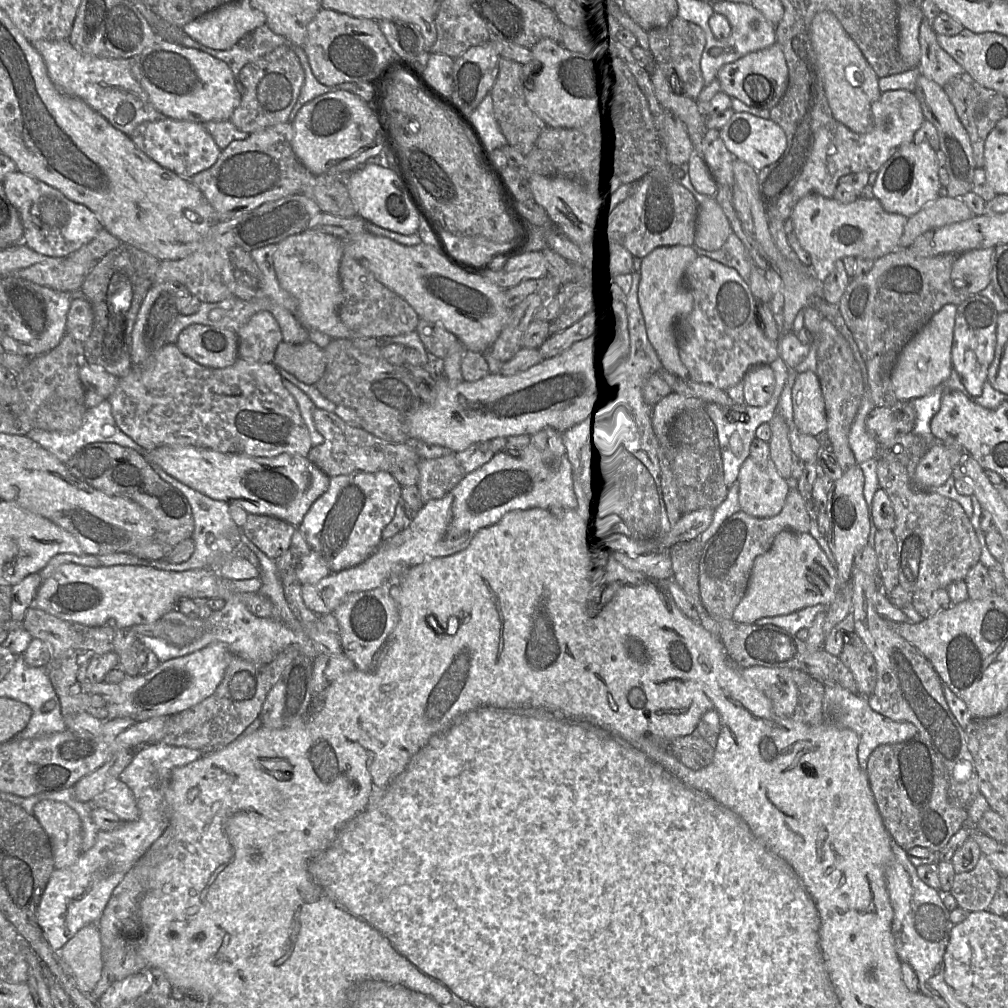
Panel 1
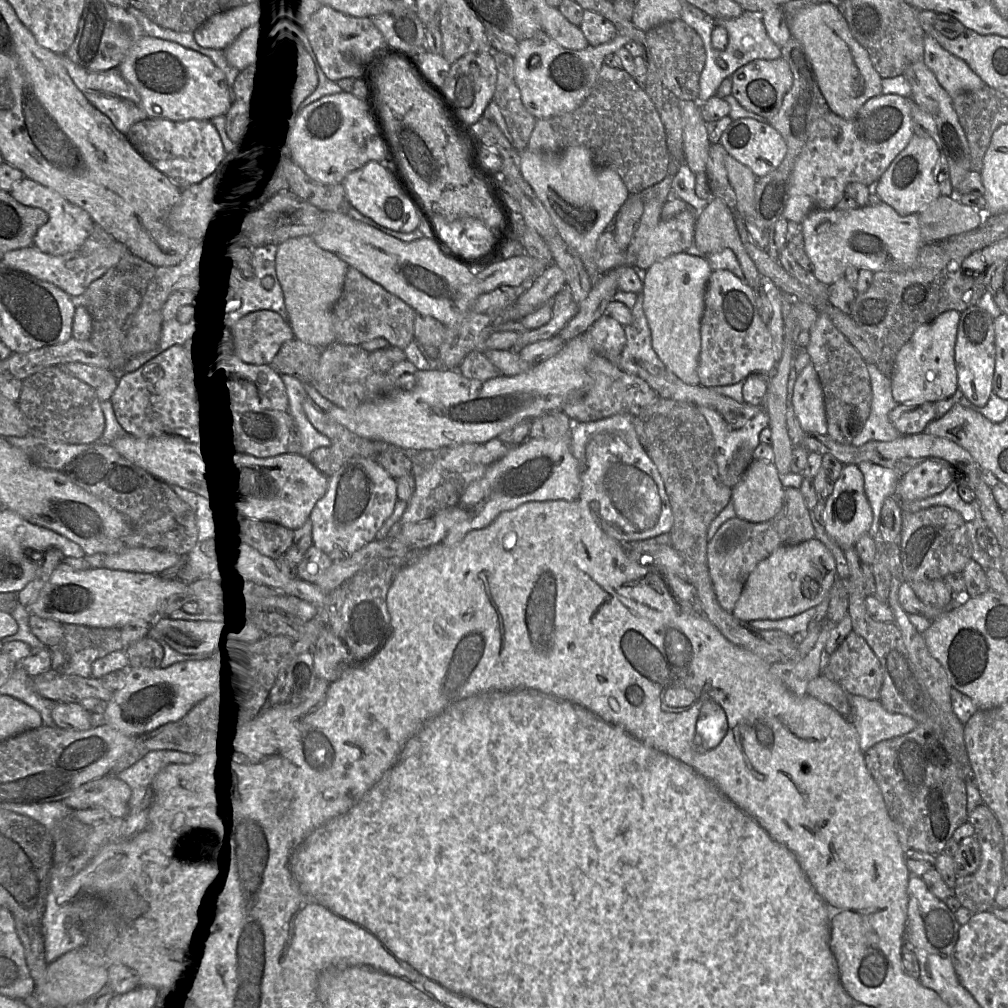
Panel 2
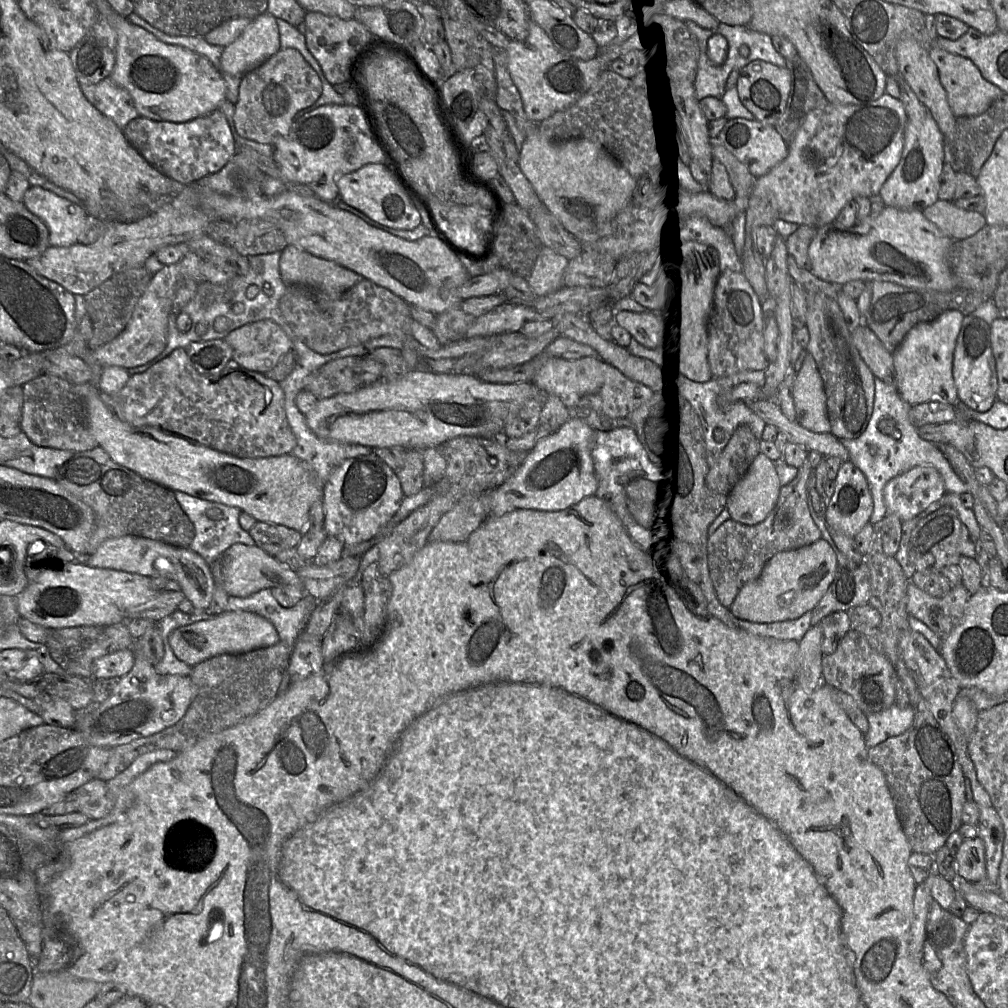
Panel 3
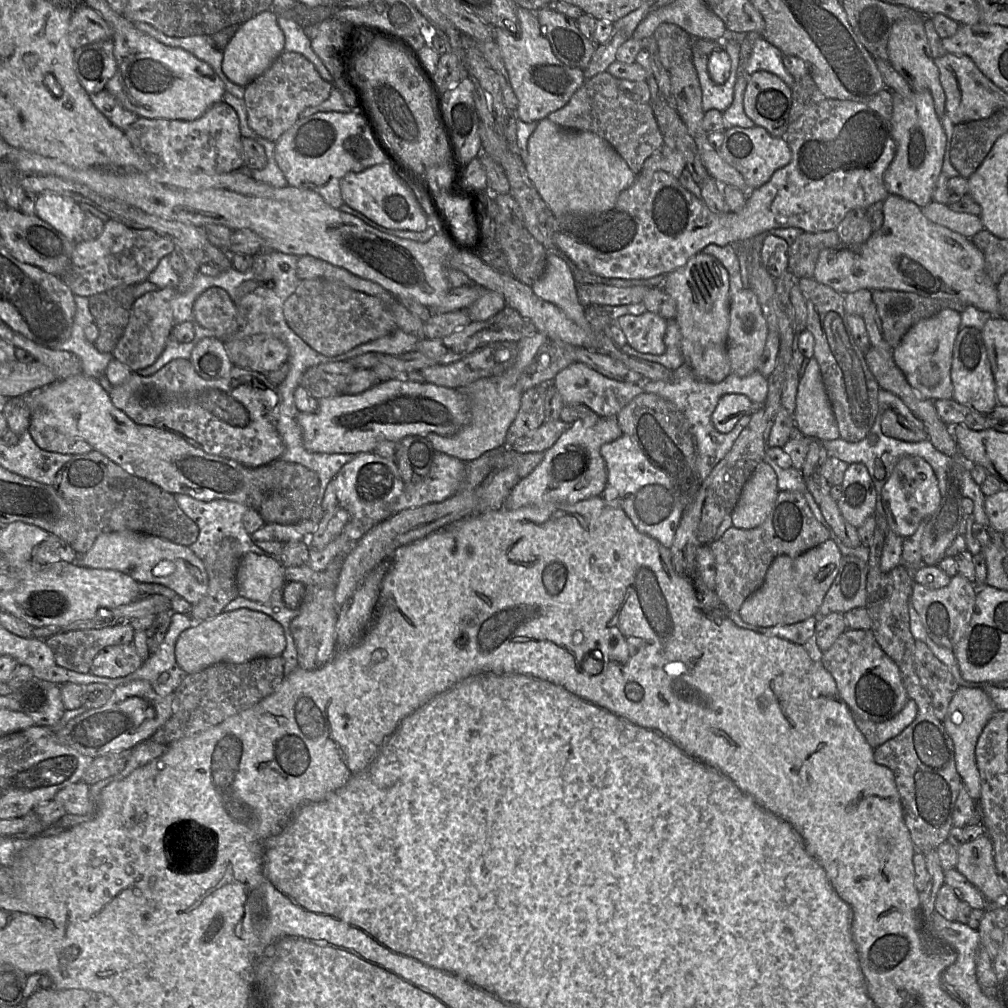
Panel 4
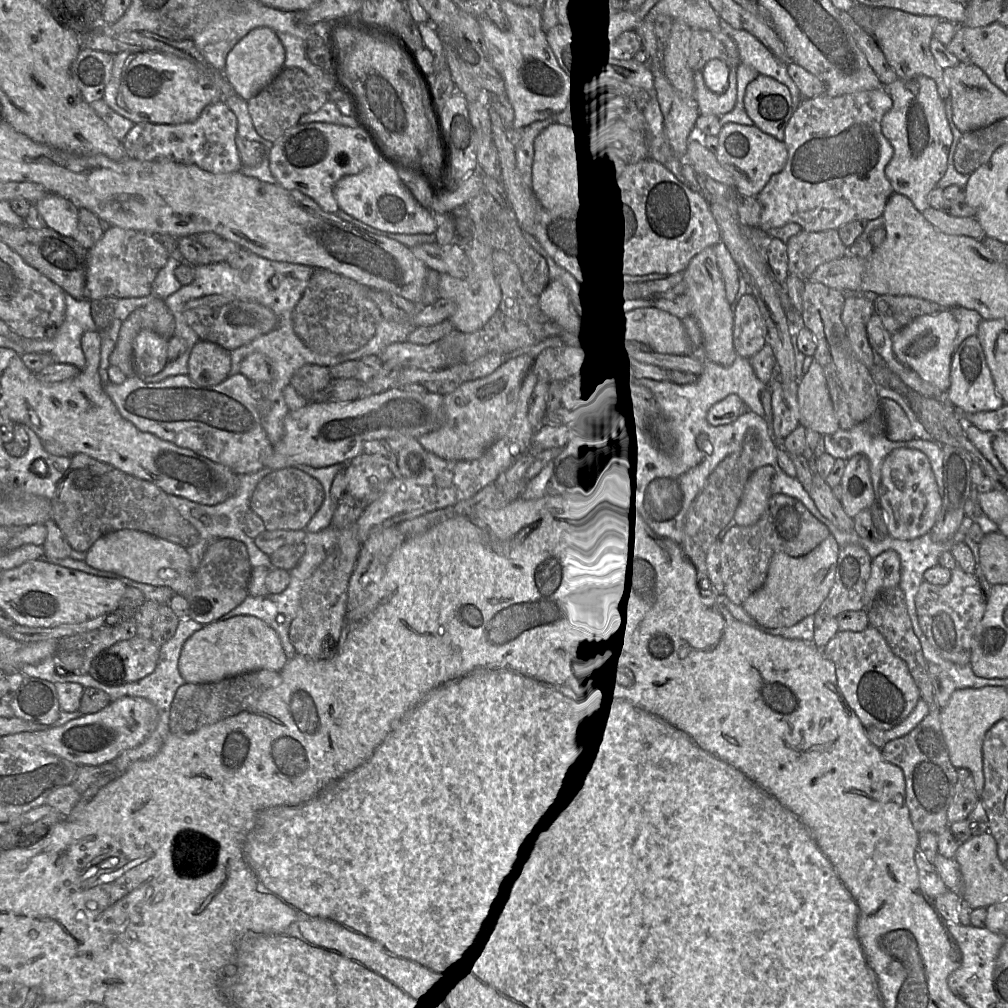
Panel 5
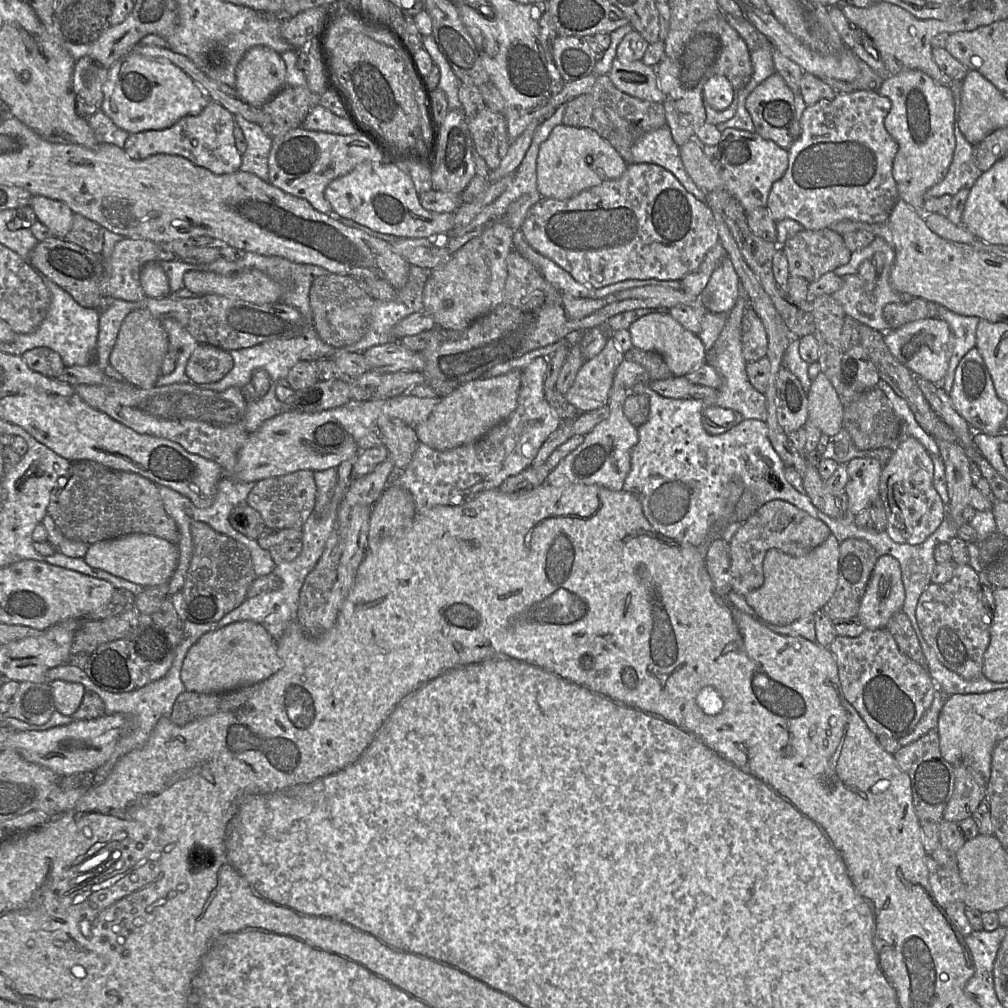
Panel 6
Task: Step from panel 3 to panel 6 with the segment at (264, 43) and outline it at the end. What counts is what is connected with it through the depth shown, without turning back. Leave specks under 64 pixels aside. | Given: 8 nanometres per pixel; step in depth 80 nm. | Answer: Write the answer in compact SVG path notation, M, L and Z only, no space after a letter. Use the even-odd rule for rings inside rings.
M252 47L237 65L234 88L252 106L261 107L286 85L286 65L281 55L268 47Z

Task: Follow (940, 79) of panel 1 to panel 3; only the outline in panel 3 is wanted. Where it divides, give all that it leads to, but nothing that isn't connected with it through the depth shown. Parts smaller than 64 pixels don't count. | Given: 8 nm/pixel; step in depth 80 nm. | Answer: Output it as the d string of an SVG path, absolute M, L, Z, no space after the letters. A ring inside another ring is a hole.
M935 44L930 46L928 52L937 67L940 83L946 91L948 104L956 118L980 115L994 100L1005 94L1000 88L984 79L970 59L949 53Z

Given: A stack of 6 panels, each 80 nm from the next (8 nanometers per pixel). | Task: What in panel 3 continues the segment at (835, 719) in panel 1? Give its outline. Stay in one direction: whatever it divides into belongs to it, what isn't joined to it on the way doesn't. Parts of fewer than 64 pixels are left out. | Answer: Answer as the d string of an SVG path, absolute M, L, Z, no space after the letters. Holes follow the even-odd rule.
M894 704L883 711L866 715L869 729L864 734L864 739L868 749L888 738L904 733L914 720L914 710L910 705L898 706L898 704Z

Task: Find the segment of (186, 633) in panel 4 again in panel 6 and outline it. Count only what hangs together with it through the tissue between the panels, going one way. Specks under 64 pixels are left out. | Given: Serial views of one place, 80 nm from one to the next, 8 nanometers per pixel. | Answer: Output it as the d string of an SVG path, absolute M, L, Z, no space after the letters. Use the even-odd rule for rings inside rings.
M239 621L202 635L188 650L180 676L187 691L224 693L258 684L274 675L282 666L276 641L268 631L256 622Z

